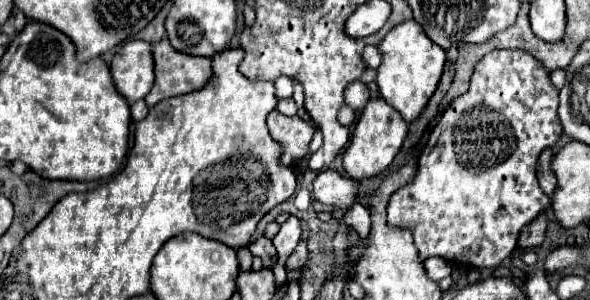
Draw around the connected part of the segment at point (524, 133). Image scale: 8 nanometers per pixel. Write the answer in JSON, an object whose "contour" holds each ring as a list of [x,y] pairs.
{"contour":[[[494,50],[490,54],[486,54],[474,68],[472,80],[470,80],[470,88],[466,94],[454,98],[450,102],[450,106],[444,110],[440,122],[432,128],[428,142],[418,158],[418,170],[416,176],[410,184],[406,184],[402,190],[396,190],[390,200],[388,200],[388,226],[390,228],[408,228],[414,236],[414,244],[418,248],[418,258],[420,262],[426,262],[426,258],[430,256],[440,256],[446,262],[460,262],[460,264],[470,264],[476,268],[496,268],[500,266],[500,262],[504,258],[510,256],[510,252],[516,248],[520,230],[530,224],[532,220],[536,220],[548,206],[550,206],[550,198],[540,190],[538,178],[536,178],[536,162],[542,150],[552,148],[560,136],[562,136],[562,124],[558,120],[558,88],[552,84],[550,80],[550,72],[546,72],[546,68],[542,68],[540,60],[534,60],[534,56],[530,56],[528,52],[522,50]]]}

